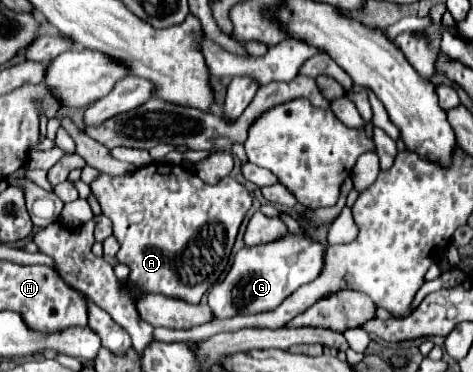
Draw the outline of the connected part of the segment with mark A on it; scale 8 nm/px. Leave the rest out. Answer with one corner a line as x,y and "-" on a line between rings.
171,163
145,165
119,177
101,173
101,177
93,181
91,189
97,201
101,201
103,215
113,221
113,235
121,245
117,259
119,263
131,267
129,279
135,283
135,287
143,293
163,293
187,303
199,303
205,291
221,279
223,271
227,269
239,225
251,207
249,191
233,177
225,177
217,185
209,185
193,171

